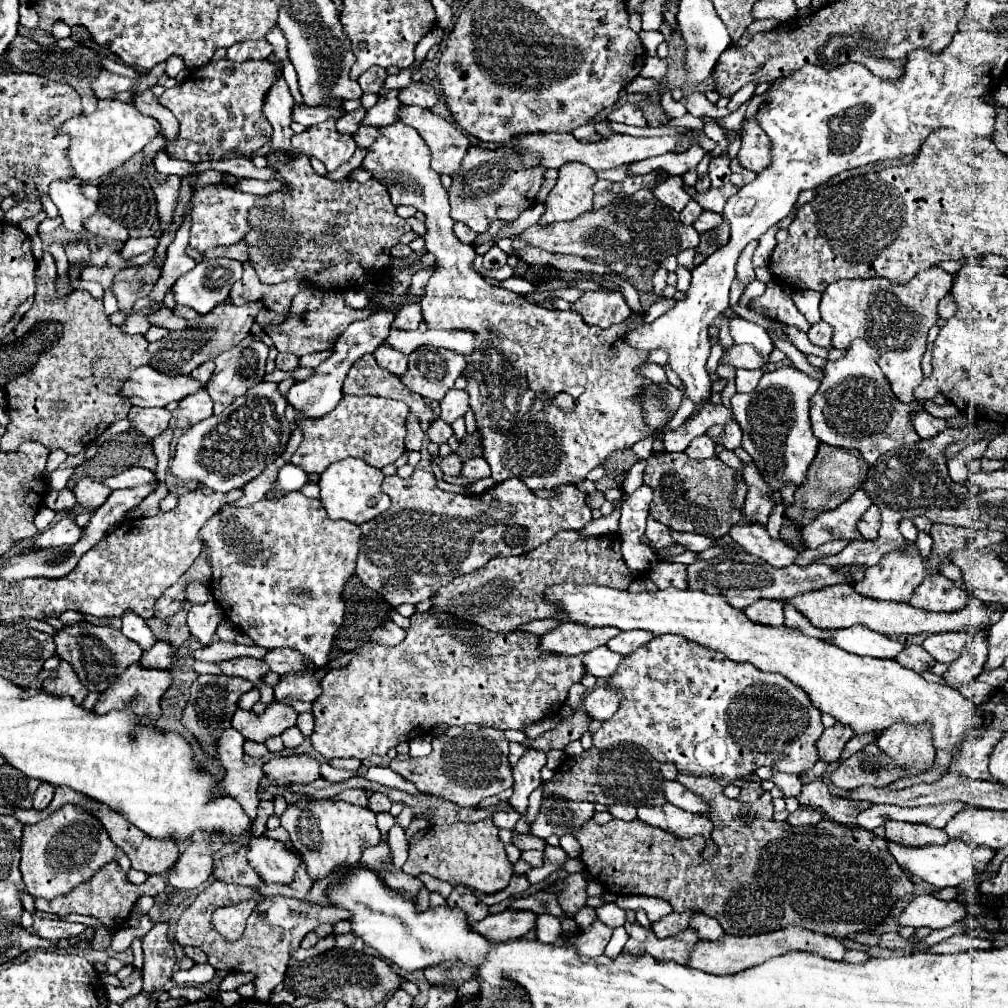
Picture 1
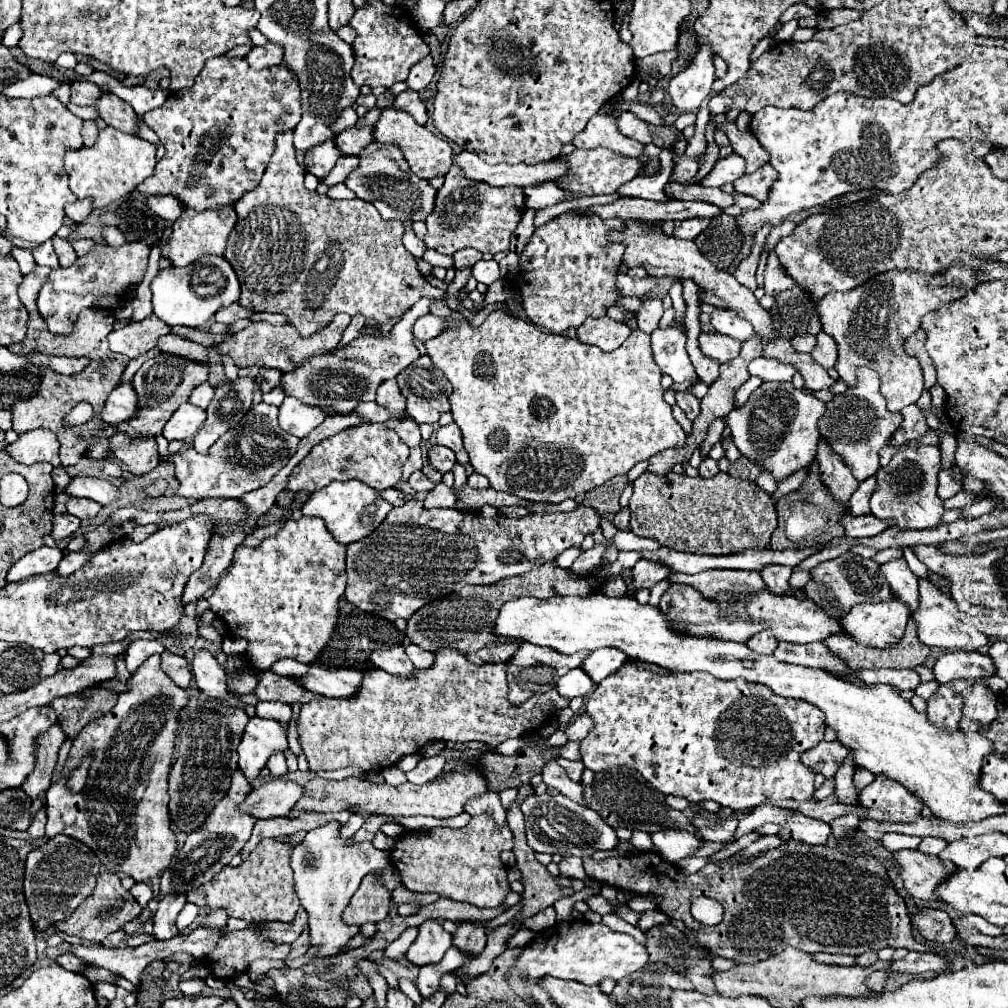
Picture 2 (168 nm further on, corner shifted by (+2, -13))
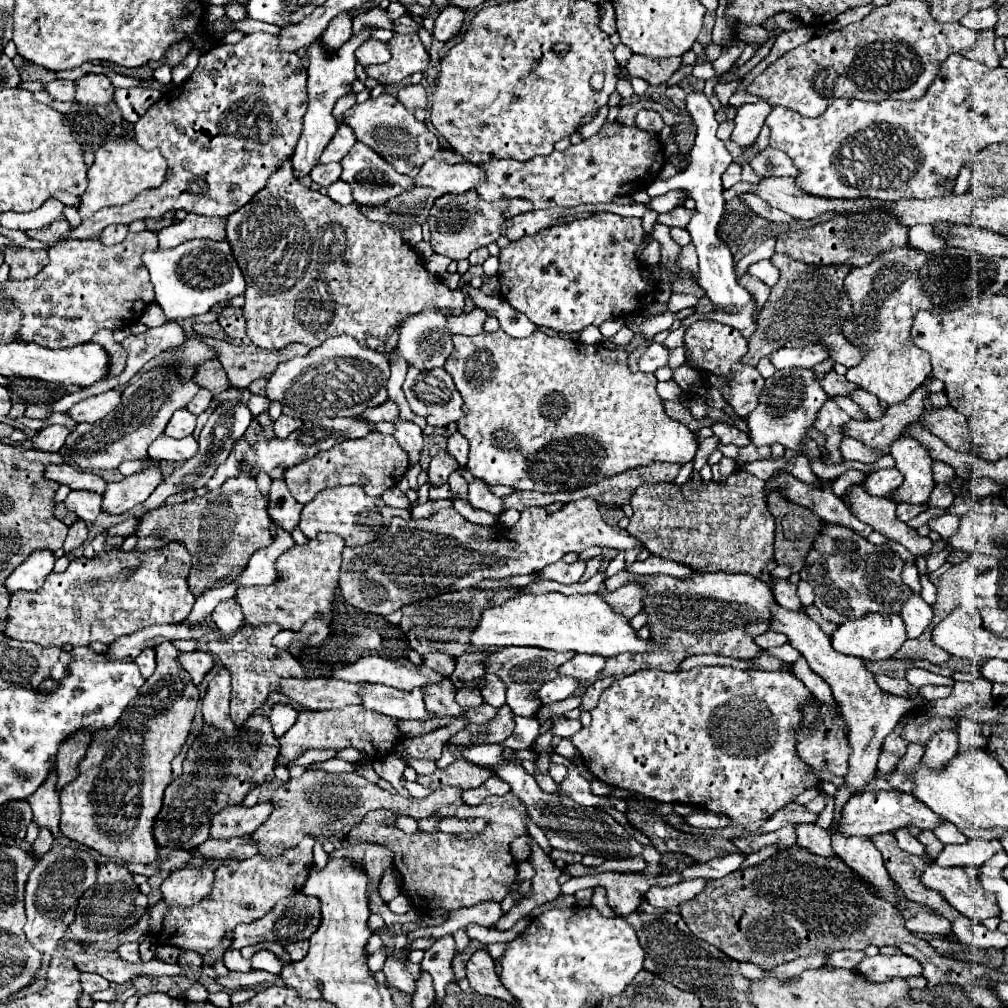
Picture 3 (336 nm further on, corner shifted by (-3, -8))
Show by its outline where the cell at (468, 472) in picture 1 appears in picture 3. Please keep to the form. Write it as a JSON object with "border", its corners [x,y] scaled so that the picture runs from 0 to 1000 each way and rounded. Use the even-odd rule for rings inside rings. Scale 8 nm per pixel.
{"border":[[[471,474],[467,480],[465,480],[465,490],[463,490],[465,498],[469,504],[477,504],[477,506],[483,506],[491,512],[495,512],[499,508],[499,502],[497,502],[497,494],[493,494],[489,488],[487,488],[487,482],[481,478],[481,476],[475,476]]]}

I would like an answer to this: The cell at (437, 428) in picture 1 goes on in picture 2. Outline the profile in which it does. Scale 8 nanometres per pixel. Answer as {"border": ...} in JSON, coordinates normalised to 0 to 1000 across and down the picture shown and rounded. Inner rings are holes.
{"border":[[[431,441],[427,447],[425,447],[425,455],[427,455],[427,461],[431,465],[435,465],[438,471],[448,467],[450,461],[452,461],[452,453],[448,449],[448,445],[442,445],[438,441]]]}

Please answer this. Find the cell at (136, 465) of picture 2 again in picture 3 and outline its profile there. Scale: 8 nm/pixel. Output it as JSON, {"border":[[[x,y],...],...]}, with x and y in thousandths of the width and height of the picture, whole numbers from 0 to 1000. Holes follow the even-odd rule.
{"border":[[[144,454],[142,458],[146,460],[144,466],[106,482],[106,488],[102,490],[102,506],[110,510],[122,510],[132,502],[144,498],[150,492],[150,488],[162,478],[158,458],[150,454]]]}

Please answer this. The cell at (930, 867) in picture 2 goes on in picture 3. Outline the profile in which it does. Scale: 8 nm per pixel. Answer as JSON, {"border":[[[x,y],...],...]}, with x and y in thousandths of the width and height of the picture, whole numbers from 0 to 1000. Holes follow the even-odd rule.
{"border":[[[924,853],[914,867],[914,875],[918,881],[932,885],[947,903],[969,915],[991,907],[987,905],[987,893],[983,893],[983,889],[975,889],[975,881],[971,881],[969,861],[934,861]]]}

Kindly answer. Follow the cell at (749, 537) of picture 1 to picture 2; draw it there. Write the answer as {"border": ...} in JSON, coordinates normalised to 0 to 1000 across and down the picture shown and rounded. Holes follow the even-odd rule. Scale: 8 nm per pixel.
{"border":[[[762,561],[756,566],[756,574],[760,578],[760,584],[768,590],[780,590],[782,586],[782,574],[786,570],[784,563],[776,563],[776,561]]]}

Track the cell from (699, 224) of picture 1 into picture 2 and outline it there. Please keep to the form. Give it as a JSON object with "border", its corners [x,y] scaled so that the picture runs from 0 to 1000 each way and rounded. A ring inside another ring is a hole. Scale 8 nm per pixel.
{"border":[[[704,217],[671,219],[669,221],[669,235],[673,235],[673,237],[690,237],[702,223],[704,223]]]}

